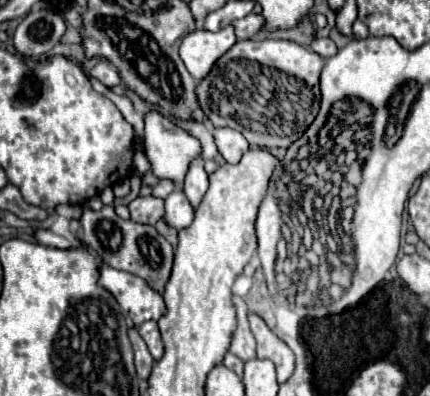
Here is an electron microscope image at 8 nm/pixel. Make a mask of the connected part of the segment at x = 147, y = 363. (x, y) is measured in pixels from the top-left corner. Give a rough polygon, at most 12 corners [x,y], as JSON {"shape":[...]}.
{"shape":[[130,328],[130,340],[136,354],[138,378],[146,380],[154,358],[136,328]]}

